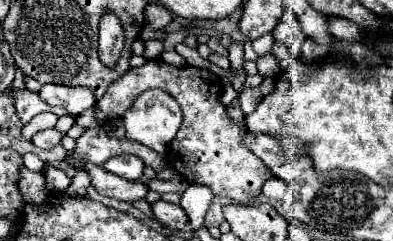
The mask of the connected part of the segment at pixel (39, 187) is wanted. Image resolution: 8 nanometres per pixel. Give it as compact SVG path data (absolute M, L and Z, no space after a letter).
M20 168L20 192L30 204L44 204L48 200L46 182L40 172L30 172L28 168Z

